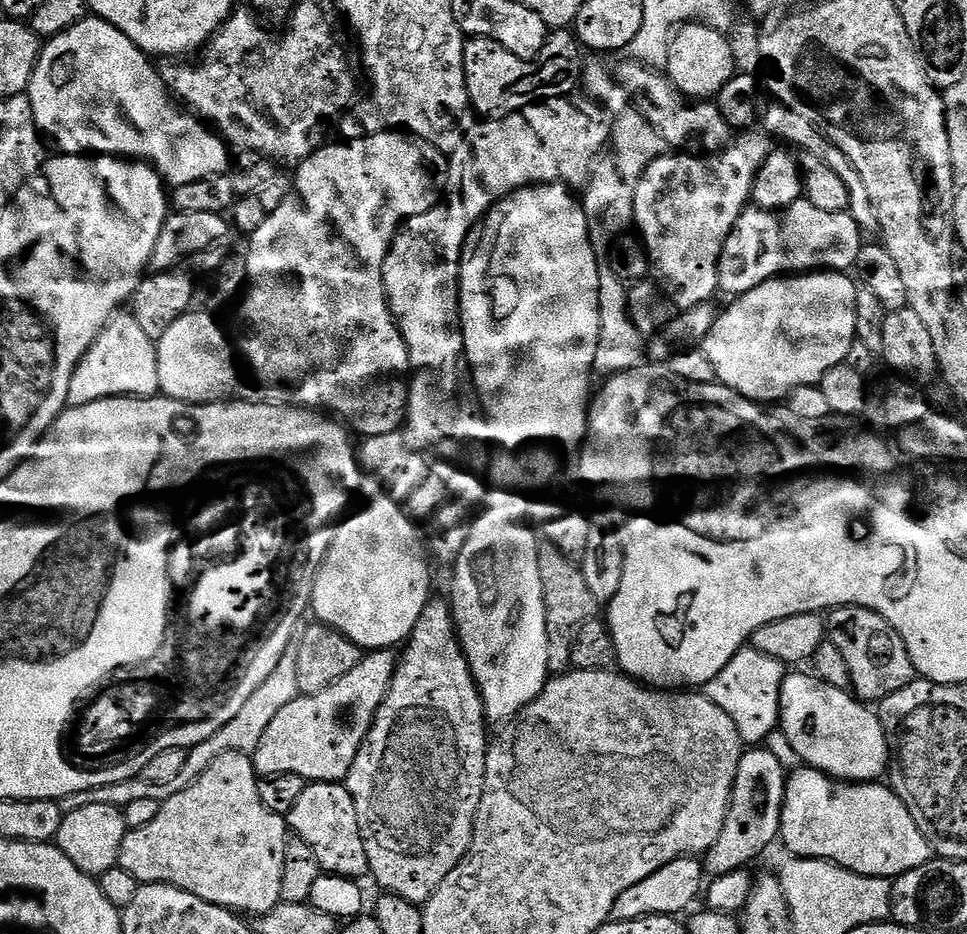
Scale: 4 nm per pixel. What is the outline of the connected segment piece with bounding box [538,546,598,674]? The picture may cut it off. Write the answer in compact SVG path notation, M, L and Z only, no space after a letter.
M551 546L539 549L538 574L542 578L542 598L546 606L546 654L548 671L563 674L569 671L572 662L572 647L580 627L597 615L596 599L586 587L586 578L582 578L579 567L571 559L557 552Z

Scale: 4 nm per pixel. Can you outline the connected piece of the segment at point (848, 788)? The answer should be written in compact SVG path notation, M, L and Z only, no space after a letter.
M807 766L787 777L779 839L793 857L829 860L860 876L895 878L930 859L928 839L887 783L841 782Z

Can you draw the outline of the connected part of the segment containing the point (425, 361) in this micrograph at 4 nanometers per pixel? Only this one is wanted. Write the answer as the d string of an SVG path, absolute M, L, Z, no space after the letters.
M560 96L557 100L542 100L539 104L526 106L521 112L504 116L500 120L484 118L479 122L473 123L471 130L466 134L466 138L462 142L462 146L458 146L458 150L450 153L449 160L452 161L448 164L448 181L445 184L443 181L442 195L437 199L436 204L430 210L426 210L426 214L418 214L414 218L405 220L396 231L396 236L392 240L392 249L386 254L382 278L384 279L384 289L386 290L388 305L392 311L392 317L396 320L396 325L406 342L406 350L408 351L408 367L410 369L410 379L408 381L408 414L406 417L406 427L403 429L402 435L406 443L418 453L423 453L425 451L424 448L430 448L430 450L435 449L437 445L453 439L457 435L455 433L456 391L460 388L459 364L462 364L462 357L464 356L464 331L460 325L460 259L464 253L464 243L468 241L469 234L484 219L486 213L499 200L509 196L511 192L516 192L519 188L531 188L533 184L566 184L573 190L580 190L588 183L588 177L592 174L592 165L600 159L602 153L605 151L606 145L609 143L610 120L599 104L588 98L583 99L576 101L576 98Z

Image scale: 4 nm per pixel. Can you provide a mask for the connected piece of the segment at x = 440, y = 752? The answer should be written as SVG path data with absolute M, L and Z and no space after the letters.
M429 599L428 605L422 610L414 630L409 634L396 662L396 672L388 687L382 706L378 706L378 714L358 750L358 758L354 758L354 766L350 766L346 787L354 798L354 810L358 810L358 826L362 830L362 842L366 846L368 871L371 879L381 884L387 895L395 896L397 900L405 900L407 904L423 906L425 902L446 882L446 878L464 861L464 856L470 850L470 842L474 834L474 822L478 814L478 806L482 802L484 793L484 779L486 778L486 758L488 757L489 737L484 737L484 703L480 698L480 691L472 678L472 671L468 660L464 657L464 650L460 646L460 637L456 635L456 624L452 620L452 609L449 601Z

